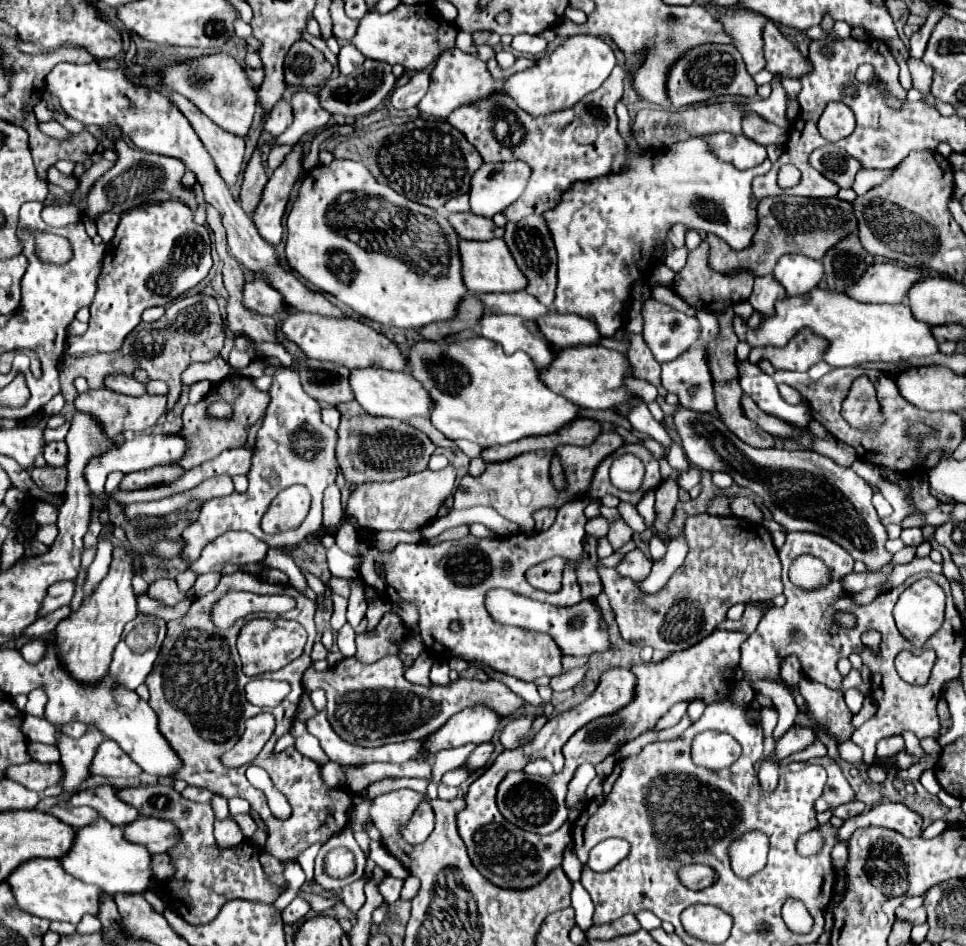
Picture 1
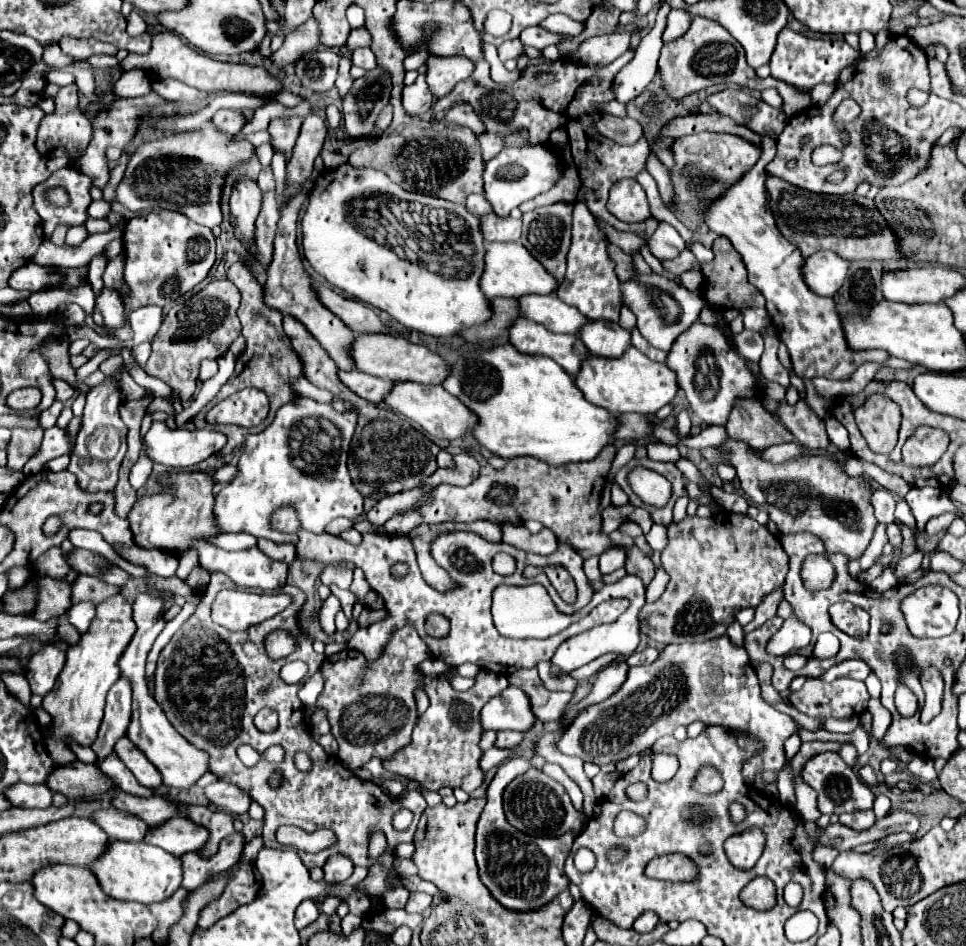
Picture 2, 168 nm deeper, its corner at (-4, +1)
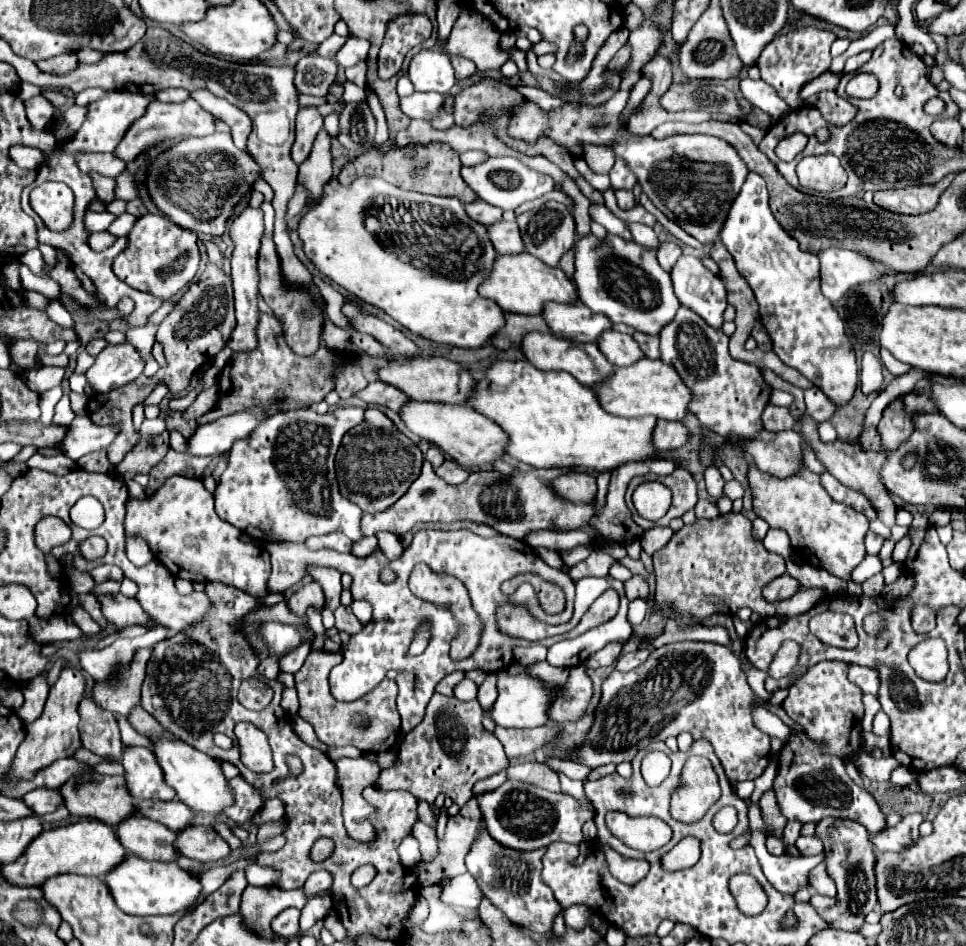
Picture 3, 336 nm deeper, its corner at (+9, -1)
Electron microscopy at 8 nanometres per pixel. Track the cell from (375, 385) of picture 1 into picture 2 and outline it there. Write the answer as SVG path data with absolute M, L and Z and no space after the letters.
M395 382L383 402L395 414L411 418L413 422L417 422L421 428L425 428L431 436L439 440L455 440L459 436L465 436L471 432L475 424L475 418L469 412L469 408L465 408L465 404L461 404L455 396L445 392L441 386L425 386L417 382Z

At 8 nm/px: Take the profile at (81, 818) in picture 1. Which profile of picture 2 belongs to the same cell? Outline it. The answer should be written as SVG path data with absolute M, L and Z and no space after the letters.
M105 808L105 810L97 810L93 816L93 822L97 822L109 838L117 838L117 840L137 840L141 842L143 836L147 834L147 824L143 820L139 820L133 814L127 814L123 810L117 808Z

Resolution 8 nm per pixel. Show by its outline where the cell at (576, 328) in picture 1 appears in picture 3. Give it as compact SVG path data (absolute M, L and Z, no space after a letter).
M614 330L604 334L604 342L600 342L598 348L614 366L632 366L644 358L644 352L632 336Z

